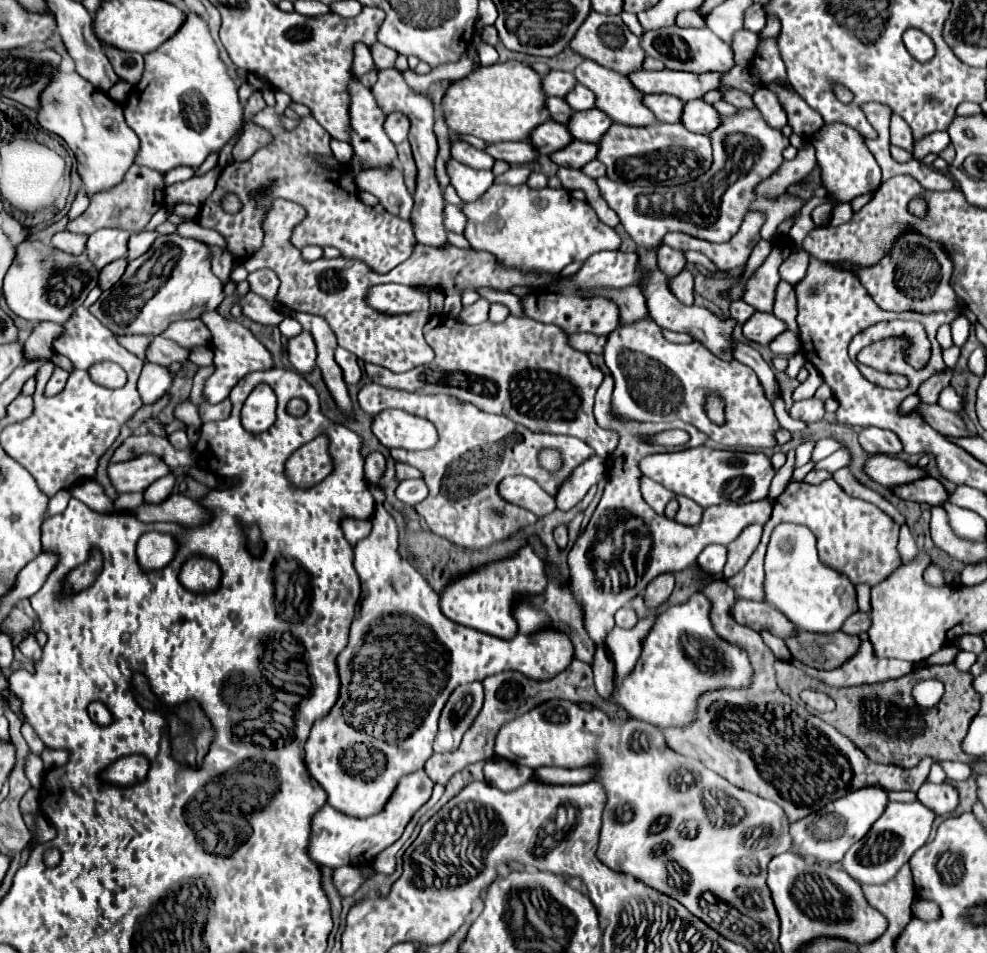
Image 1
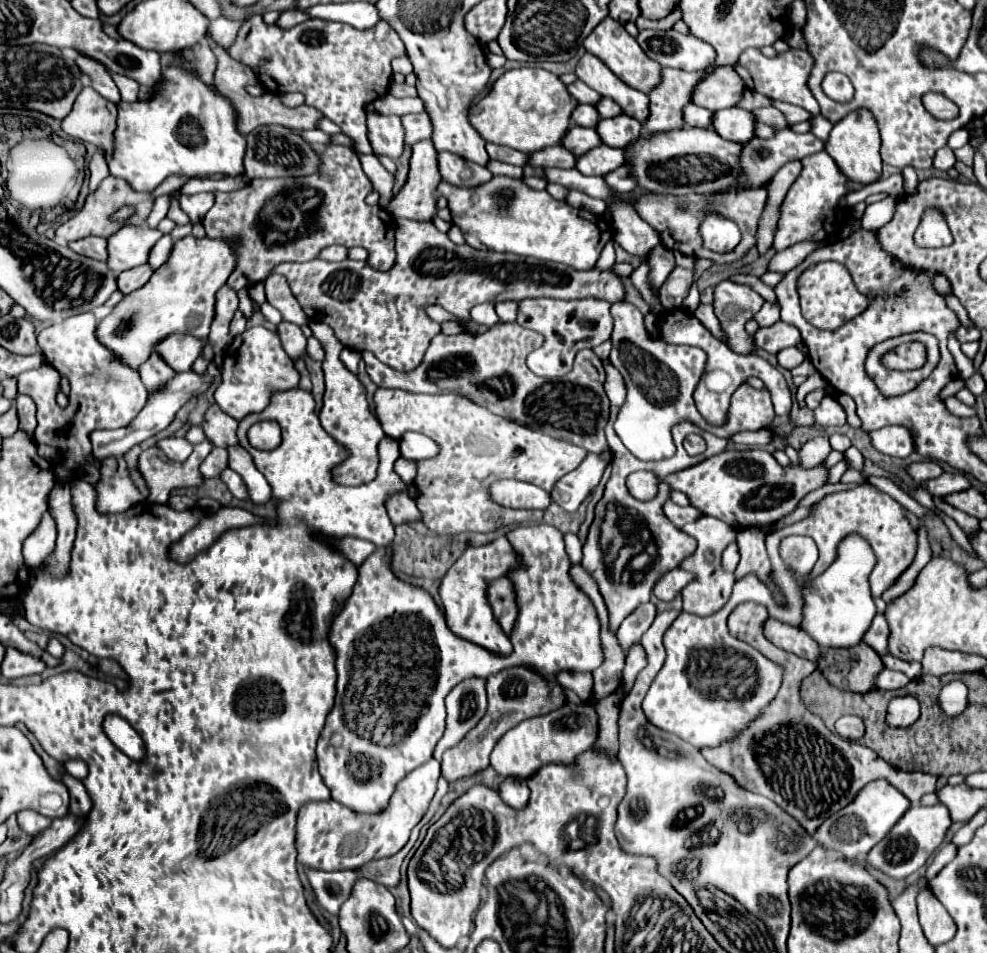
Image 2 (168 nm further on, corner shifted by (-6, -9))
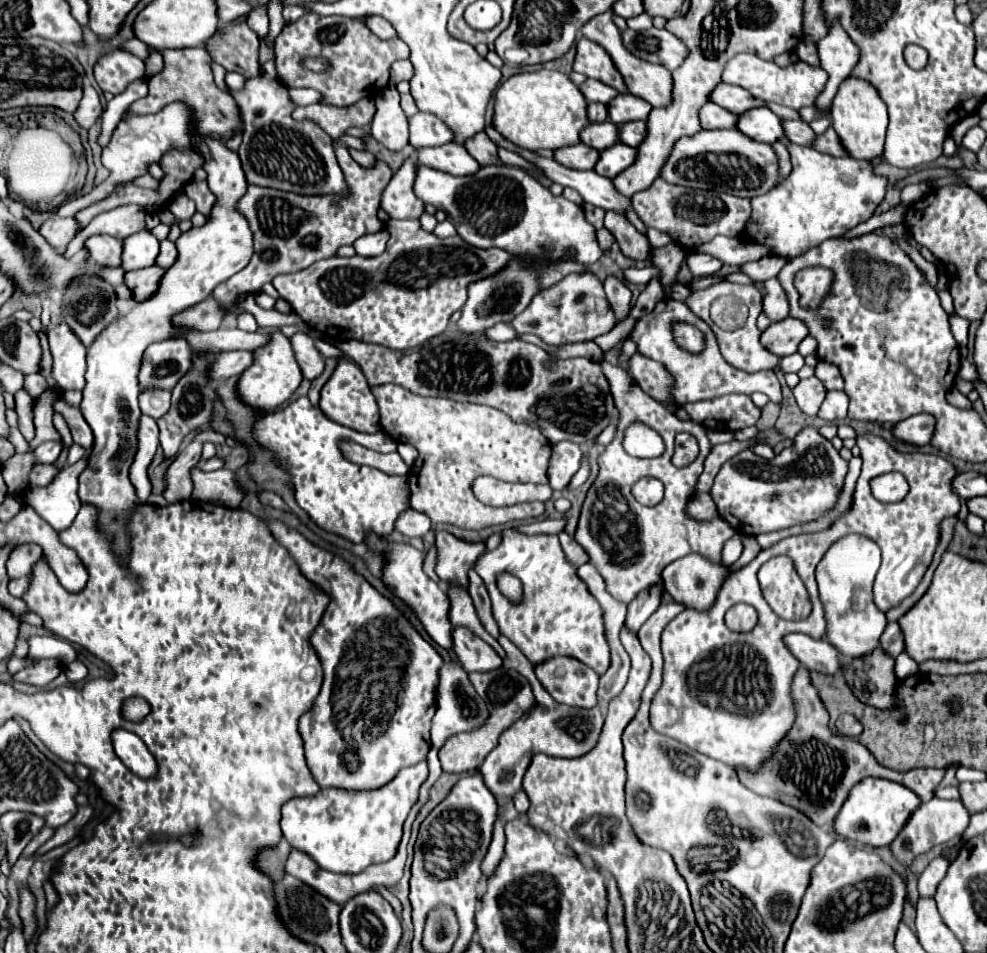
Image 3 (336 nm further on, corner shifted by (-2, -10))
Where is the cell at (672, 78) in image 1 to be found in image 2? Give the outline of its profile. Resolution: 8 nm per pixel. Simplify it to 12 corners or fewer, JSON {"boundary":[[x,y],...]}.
{"boundary":[[732,67],[698,85],[694,103],[710,111],[736,107],[744,95]]}

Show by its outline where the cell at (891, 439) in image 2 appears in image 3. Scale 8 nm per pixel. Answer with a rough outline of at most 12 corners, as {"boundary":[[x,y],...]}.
{"boundary":[[910,416],[892,428],[896,440],[926,446],[934,418]]}

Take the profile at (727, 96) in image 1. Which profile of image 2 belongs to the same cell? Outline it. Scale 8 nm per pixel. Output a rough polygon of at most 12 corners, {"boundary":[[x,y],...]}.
{"boundary":[[776,107],[756,109],[758,121],[788,129],[790,123]]}

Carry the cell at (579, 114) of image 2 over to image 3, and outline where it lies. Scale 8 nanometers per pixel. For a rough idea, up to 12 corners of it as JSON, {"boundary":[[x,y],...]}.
{"boundary":[[588,104],[588,120],[604,122],[606,104]]}

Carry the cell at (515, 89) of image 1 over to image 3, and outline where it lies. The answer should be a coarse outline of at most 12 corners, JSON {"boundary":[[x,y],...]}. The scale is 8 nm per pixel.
{"boundary":[[562,72],[500,84],[492,124],[532,152],[580,142],[586,98]]}

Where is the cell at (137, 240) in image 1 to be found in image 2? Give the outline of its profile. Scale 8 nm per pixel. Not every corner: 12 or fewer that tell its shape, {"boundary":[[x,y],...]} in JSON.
{"boundary":[[164,235],[150,251],[148,265],[158,269],[168,261],[172,237]]}

